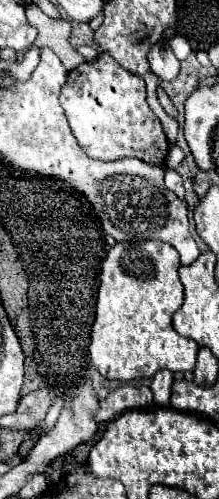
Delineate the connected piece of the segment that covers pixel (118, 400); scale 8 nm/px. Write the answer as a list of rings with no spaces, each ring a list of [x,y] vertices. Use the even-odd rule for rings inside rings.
[[[124,384],[120,388],[112,390],[104,400],[98,402],[98,410],[94,412],[94,420],[96,420],[96,424],[110,422],[116,416],[120,416],[120,412],[126,412],[132,408],[148,408],[152,404],[154,404],[152,390],[148,386]]]

